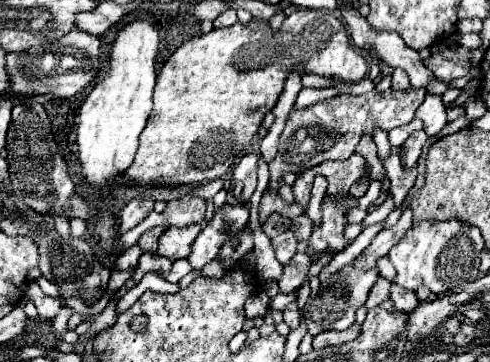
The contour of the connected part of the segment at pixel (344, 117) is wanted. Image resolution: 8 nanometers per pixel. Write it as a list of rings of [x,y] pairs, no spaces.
[[[386,90],[382,94],[378,92],[368,92],[362,96],[348,96],[340,94],[334,98],[328,98],[324,102],[316,102],[304,110],[294,110],[290,112],[286,120],[286,128],[280,136],[278,144],[278,154],[270,162],[270,180],[272,180],[272,190],[262,196],[260,202],[260,222],[266,220],[272,212],[278,212],[284,206],[284,200],[278,196],[278,176],[286,172],[302,172],[310,166],[316,166],[324,160],[348,160],[360,142],[362,134],[374,134],[376,130],[392,130],[396,126],[404,126],[414,118],[416,108],[424,100],[426,92],[424,90],[406,90],[406,92],[396,92],[396,90]]]

